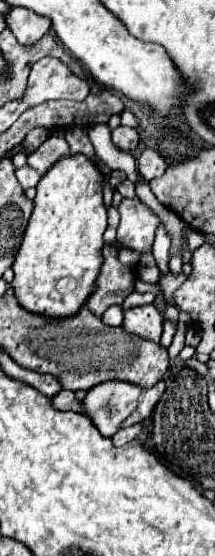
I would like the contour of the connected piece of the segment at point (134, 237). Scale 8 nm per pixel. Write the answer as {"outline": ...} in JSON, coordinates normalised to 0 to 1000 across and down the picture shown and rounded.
{"outline":[[[619,354],[563,362],[553,383],[563,397],[544,408],[544,433],[647,455],[702,451],[721,415],[749,401],[749,394],[712,383],[712,376],[656,365],[647,354]]]}

